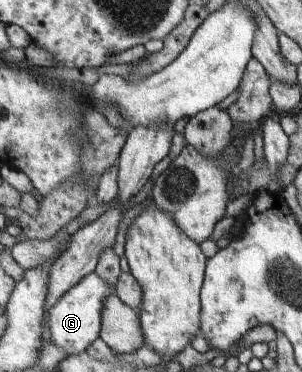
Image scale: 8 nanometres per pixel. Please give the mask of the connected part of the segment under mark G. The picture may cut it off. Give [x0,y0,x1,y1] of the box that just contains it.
[47,271,115,356]

